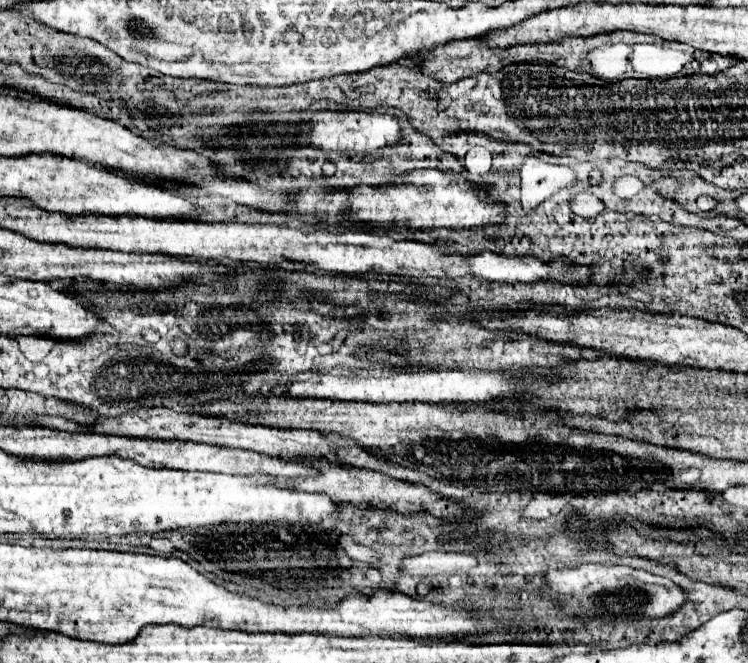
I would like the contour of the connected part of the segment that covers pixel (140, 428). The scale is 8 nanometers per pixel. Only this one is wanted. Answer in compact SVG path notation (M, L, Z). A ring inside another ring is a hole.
M136 408L126 412L118 418L100 418L92 428L78 426L76 422L70 424L70 420L58 418L58 416L42 416L38 426L46 428L58 428L58 430L72 430L72 432L98 432L98 434L118 434L118 436L130 436L130 438L178 438L178 440L192 440L192 442L204 442L204 444L216 444L216 446L228 446L228 448L244 448L254 450L268 456L324 456L326 438L320 432L312 430L278 430L278 428L266 428L266 426L250 426L242 422L230 422L228 418L214 418L214 416L198 416L188 412L176 412L170 408Z

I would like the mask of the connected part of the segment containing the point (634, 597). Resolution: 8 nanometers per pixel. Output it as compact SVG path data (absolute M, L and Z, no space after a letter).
M582 564L580 568L550 570L546 576L544 592L550 590L552 598L566 600L562 606L568 614L582 614L588 620L600 622L622 622L636 618L662 618L672 614L686 600L684 590L680 590L672 580L654 576L644 570L634 570L630 566L602 566L602 564Z

